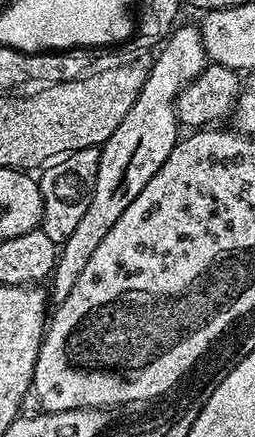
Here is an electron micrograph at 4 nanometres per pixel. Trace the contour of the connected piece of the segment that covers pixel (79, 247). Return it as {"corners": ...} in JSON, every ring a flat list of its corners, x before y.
{"corners":[[177,26,176,30,164,40,162,46,155,52,156,68,153,66,148,73,142,93,138,93,138,101,130,105,130,113,122,117,122,125,110,133,110,137,100,147,98,161,98,181,94,181,94,193,90,197,90,205,78,221,74,233,59,248,56,257,56,267,50,276,50,299,53,304,66,301,70,289,74,289,82,269,94,254,94,249,110,229,114,229,114,221,126,213,130,201,146,189,146,181,162,169,164,162,170,157,174,145,178,142,178,124,176,122,176,98,180,90,206,66,204,45,200,36,199,26]]}

